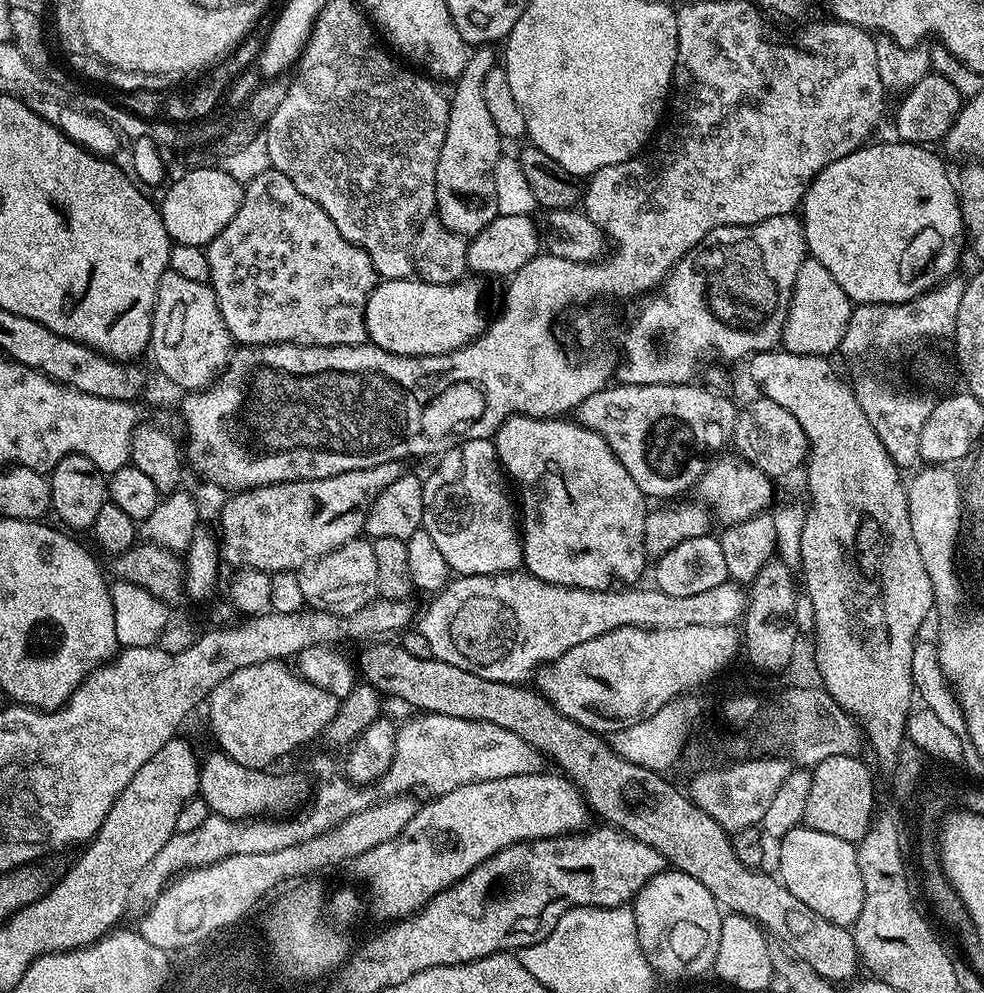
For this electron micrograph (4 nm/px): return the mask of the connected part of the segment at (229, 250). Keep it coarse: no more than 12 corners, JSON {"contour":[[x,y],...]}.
{"contour":[[270,167],[206,245],[237,345],[363,344],[378,283]]}

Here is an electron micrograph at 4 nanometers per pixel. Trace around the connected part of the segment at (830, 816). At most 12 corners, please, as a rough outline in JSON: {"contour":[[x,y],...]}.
{"contour":[[856,754],[811,769],[803,827],[859,845],[876,788]]}

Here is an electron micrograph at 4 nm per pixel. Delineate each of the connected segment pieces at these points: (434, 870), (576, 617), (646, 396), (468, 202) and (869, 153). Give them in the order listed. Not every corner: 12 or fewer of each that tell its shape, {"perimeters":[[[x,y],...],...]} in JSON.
{"perimeters":[[[541,770],[458,786],[354,861],[380,924],[506,846],[579,833]],[[526,570],[449,579],[432,656],[520,684],[615,628],[735,625],[735,582],[674,598]],[[699,383],[602,386],[574,409],[645,497],[676,498],[731,441]],[[492,46],[469,51],[448,102],[435,215],[471,238],[500,215],[502,137],[484,83]],[[869,142],[802,201],[808,256],[857,304],[953,275],[933,149]]]}

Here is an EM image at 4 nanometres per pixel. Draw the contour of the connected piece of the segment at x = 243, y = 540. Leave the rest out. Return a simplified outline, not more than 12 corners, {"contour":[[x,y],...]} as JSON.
{"contour":[[398,460],[245,488],[225,565],[296,572],[364,532]]}

